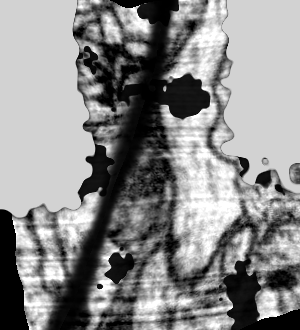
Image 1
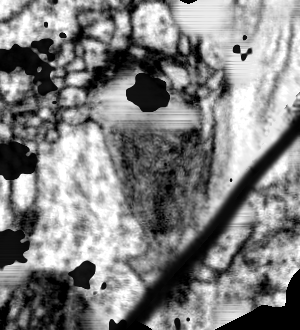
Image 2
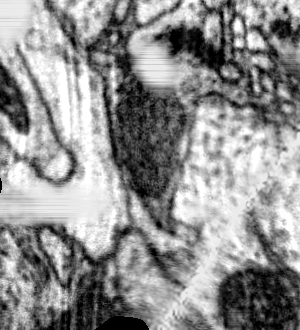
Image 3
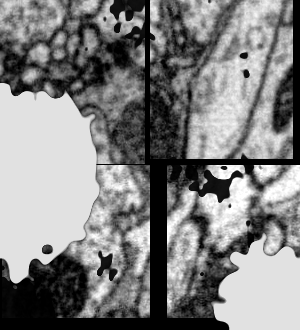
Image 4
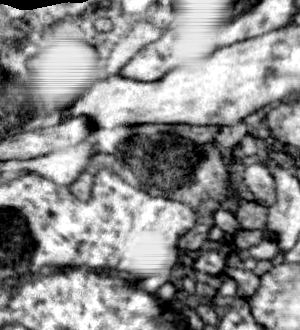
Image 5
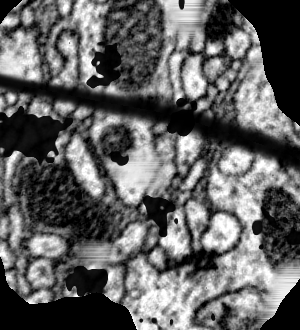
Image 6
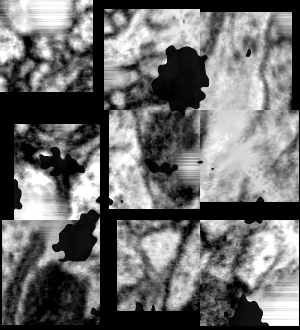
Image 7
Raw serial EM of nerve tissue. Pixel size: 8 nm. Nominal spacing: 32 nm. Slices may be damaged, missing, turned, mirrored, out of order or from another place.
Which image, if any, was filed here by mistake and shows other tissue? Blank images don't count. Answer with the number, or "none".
6

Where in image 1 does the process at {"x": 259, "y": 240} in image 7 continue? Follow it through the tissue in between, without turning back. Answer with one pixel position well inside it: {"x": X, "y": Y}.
{"x": 236, "y": 253}

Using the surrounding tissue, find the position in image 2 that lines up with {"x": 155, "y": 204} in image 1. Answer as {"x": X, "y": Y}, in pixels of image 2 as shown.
{"x": 172, "y": 244}

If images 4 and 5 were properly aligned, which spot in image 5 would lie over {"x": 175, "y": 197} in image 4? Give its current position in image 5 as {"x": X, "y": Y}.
{"x": 105, "y": 153}

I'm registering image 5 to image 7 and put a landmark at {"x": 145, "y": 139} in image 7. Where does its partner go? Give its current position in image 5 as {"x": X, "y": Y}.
{"x": 165, "y": 188}

